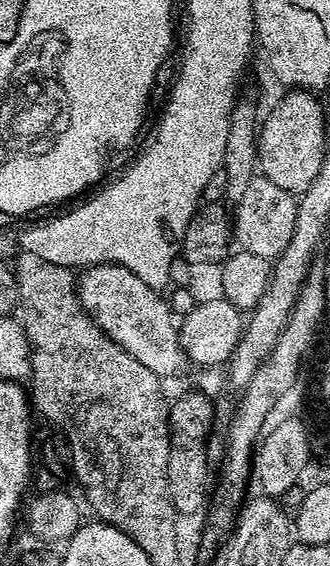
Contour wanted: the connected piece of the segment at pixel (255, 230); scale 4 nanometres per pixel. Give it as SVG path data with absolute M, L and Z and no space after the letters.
M257 174L249 186L245 186L245 194L241 194L233 208L233 236L238 247L249 254L257 254L268 262L274 261L285 250L285 246L289 246L289 238L293 238L298 210L299 201L293 193L281 190L281 186Z

